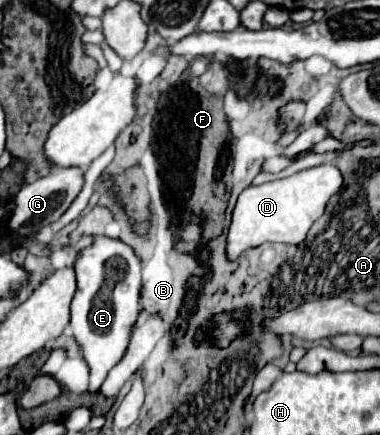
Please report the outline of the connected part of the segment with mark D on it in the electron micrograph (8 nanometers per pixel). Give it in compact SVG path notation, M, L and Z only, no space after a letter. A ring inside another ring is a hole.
M335 165L309 167L285 179L277 179L257 187L247 187L237 197L237 203L231 213L231 225L227 233L229 261L235 261L247 249L255 249L263 243L301 245L307 239L311 225L325 213L329 199L341 189L343 177Z

